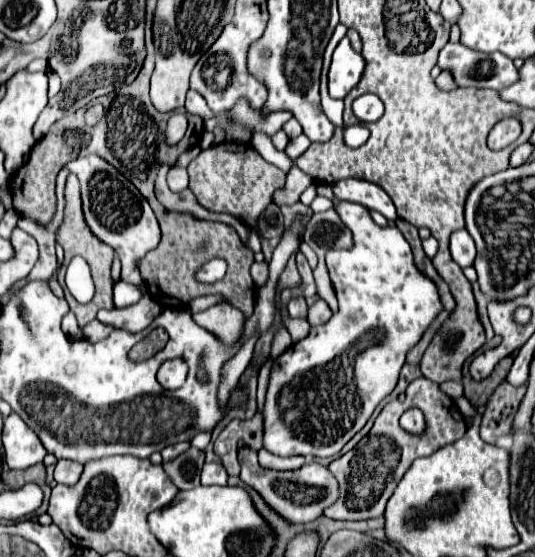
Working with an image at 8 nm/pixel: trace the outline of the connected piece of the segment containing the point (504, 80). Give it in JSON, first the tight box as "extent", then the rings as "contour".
{"extent":[439,43,519,89],"contour":[[[447,43],[441,49],[439,67],[449,69],[459,87],[505,89],[519,79],[519,69],[507,55],[473,51],[461,43]]]}

